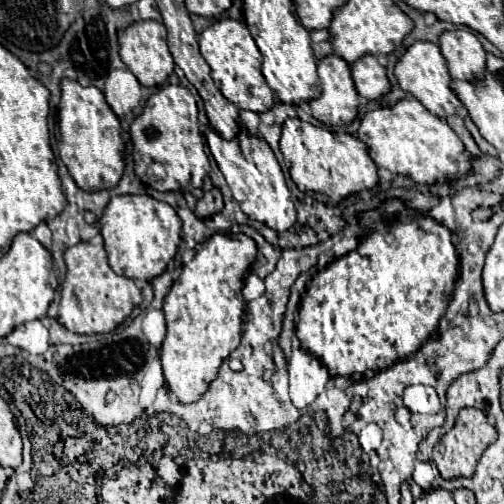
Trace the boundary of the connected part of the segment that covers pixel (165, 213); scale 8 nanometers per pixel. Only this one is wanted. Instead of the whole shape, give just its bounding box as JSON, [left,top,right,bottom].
[99,196,181,280]

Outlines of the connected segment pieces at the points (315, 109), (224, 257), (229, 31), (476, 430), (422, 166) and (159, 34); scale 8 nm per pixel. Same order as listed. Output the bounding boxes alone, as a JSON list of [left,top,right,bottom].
[[309,56,359,126],[161,234,257,402],[199,18,275,112],[433,408,497,478],[359,98,469,184],[117,20,173,86]]

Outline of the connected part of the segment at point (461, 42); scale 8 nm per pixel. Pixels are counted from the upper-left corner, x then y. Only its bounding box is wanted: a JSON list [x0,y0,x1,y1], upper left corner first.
[439,30,485,78]

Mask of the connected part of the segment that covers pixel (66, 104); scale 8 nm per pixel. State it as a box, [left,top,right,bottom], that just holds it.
[59,78,125,190]

